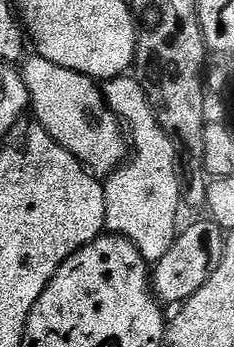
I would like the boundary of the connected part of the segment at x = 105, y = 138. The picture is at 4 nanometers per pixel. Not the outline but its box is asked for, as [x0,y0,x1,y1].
[22,56,126,176]

